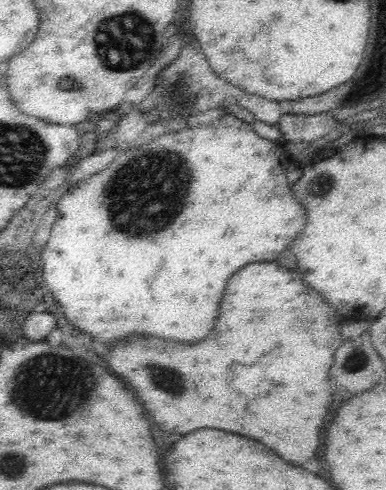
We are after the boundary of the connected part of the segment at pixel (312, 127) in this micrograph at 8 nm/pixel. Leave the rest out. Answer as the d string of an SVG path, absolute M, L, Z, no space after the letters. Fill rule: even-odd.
M331 111L316 115L297 115L287 113L279 118L276 126L281 133L281 143L312 143L335 130L339 122Z

